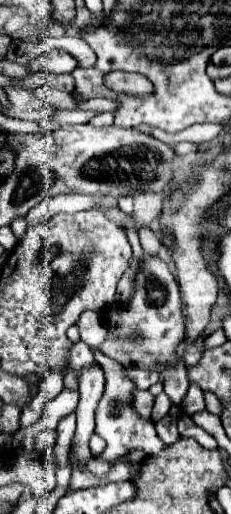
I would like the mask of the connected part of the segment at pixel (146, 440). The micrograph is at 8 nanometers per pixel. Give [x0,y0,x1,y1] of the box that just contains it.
[95,354,165,462]

